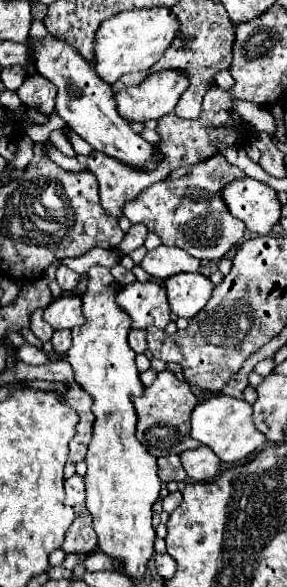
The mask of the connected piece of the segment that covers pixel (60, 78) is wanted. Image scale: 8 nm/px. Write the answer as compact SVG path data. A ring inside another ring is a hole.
M41 20L31 22L29 40L33 44L33 58L41 76L57 86L55 112L67 122L67 126L79 134L85 142L89 142L97 152L107 154L109 158L121 160L133 170L151 172L161 162L161 154L155 146L151 146L141 134L133 132L123 118L119 118L115 110L115 100L111 100L113 88L105 82L99 82L93 66L67 42L51 36Z

